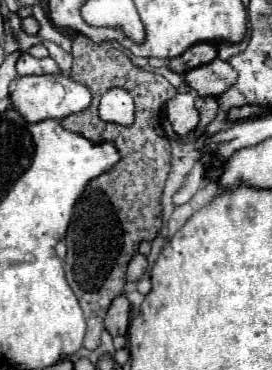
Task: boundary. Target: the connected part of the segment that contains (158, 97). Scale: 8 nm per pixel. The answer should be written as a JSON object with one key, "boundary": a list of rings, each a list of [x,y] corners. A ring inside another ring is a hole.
{"boundary":[[[76,34],[72,40],[72,74],[70,78],[88,86],[92,92],[90,108],[70,114],[60,120],[62,128],[76,132],[94,144],[112,142],[120,152],[120,164],[116,168],[90,180],[74,206],[74,218],[66,232],[68,254],[64,260],[66,280],[80,300],[84,318],[88,324],[84,348],[94,350],[100,344],[104,330],[104,316],[116,296],[122,294],[126,284],[126,266],[138,252],[142,240],[152,242],[162,230],[162,190],[170,170],[170,142],[160,126],[162,106],[176,96],[166,78],[154,72],[136,68],[118,48],[108,44],[94,44],[90,38]],[[106,86],[118,86],[130,92],[136,104],[136,120],[130,128],[118,124],[106,124],[98,116],[98,100],[106,92]]]}

